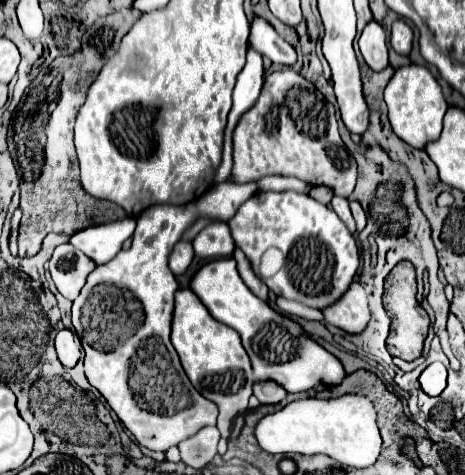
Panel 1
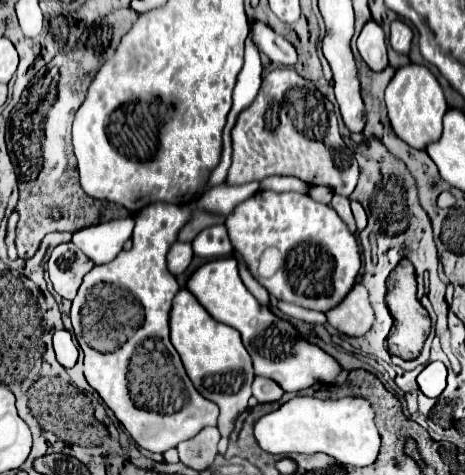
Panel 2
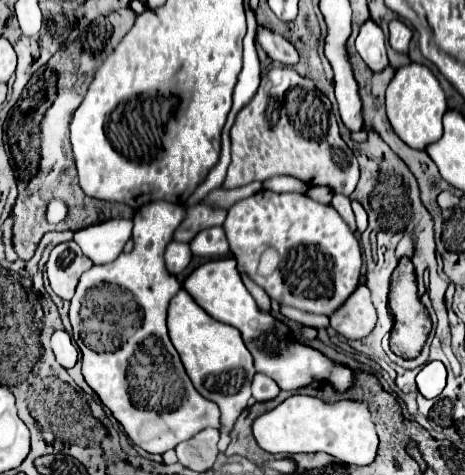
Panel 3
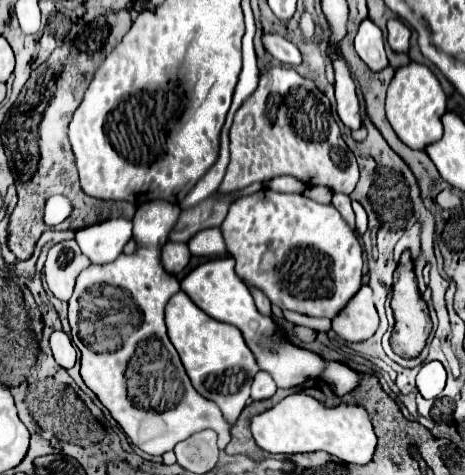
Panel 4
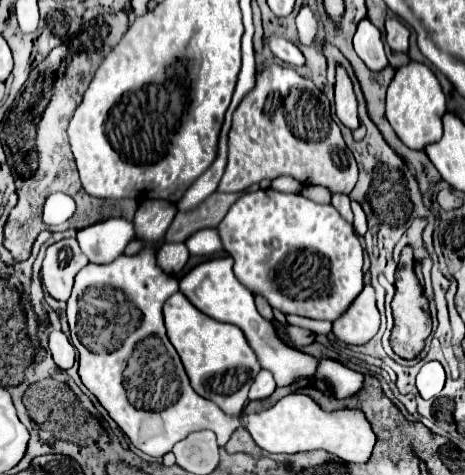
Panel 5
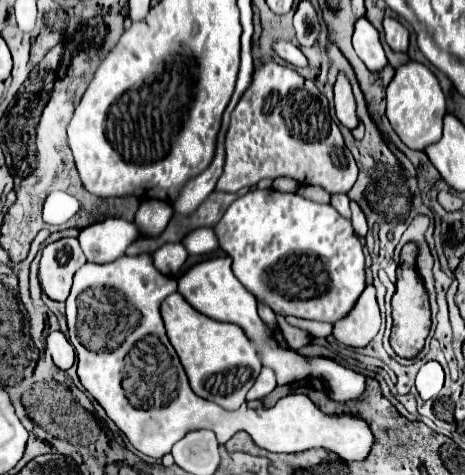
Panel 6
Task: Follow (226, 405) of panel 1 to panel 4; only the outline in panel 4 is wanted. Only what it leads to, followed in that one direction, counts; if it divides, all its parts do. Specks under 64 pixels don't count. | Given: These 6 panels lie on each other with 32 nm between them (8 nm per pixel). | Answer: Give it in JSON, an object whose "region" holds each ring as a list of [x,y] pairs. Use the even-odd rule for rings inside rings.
{"region":[[[184,292],[174,294],[166,304],[166,328],[168,338],[182,358],[186,374],[192,380],[196,392],[212,402],[224,412],[224,416],[234,422],[250,398],[250,384],[258,372],[256,358],[246,346],[242,332],[235,326],[208,318]]]}

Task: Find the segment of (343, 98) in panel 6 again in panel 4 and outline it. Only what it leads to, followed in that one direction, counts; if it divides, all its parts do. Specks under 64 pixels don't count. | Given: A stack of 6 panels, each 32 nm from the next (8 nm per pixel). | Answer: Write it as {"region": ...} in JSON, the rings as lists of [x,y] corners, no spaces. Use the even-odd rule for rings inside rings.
{"region":[[[330,52],[334,60],[334,72],[336,72],[336,110],[342,120],[342,124],[350,130],[358,130],[362,126],[360,120],[360,106],[358,106],[358,96],[354,88],[354,80],[350,78],[346,62]]]}

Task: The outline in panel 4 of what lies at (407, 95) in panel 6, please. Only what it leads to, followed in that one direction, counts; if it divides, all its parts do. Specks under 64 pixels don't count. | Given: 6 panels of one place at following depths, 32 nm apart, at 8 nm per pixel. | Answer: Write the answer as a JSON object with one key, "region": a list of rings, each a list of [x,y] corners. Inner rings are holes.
{"region":[[[410,62],[408,66],[402,66],[396,70],[396,76],[392,78],[388,86],[386,118],[392,124],[398,138],[406,146],[414,150],[424,150],[428,144],[438,142],[442,136],[442,114],[444,112],[446,112],[446,96],[442,92],[438,78],[432,74],[428,66]]]}

